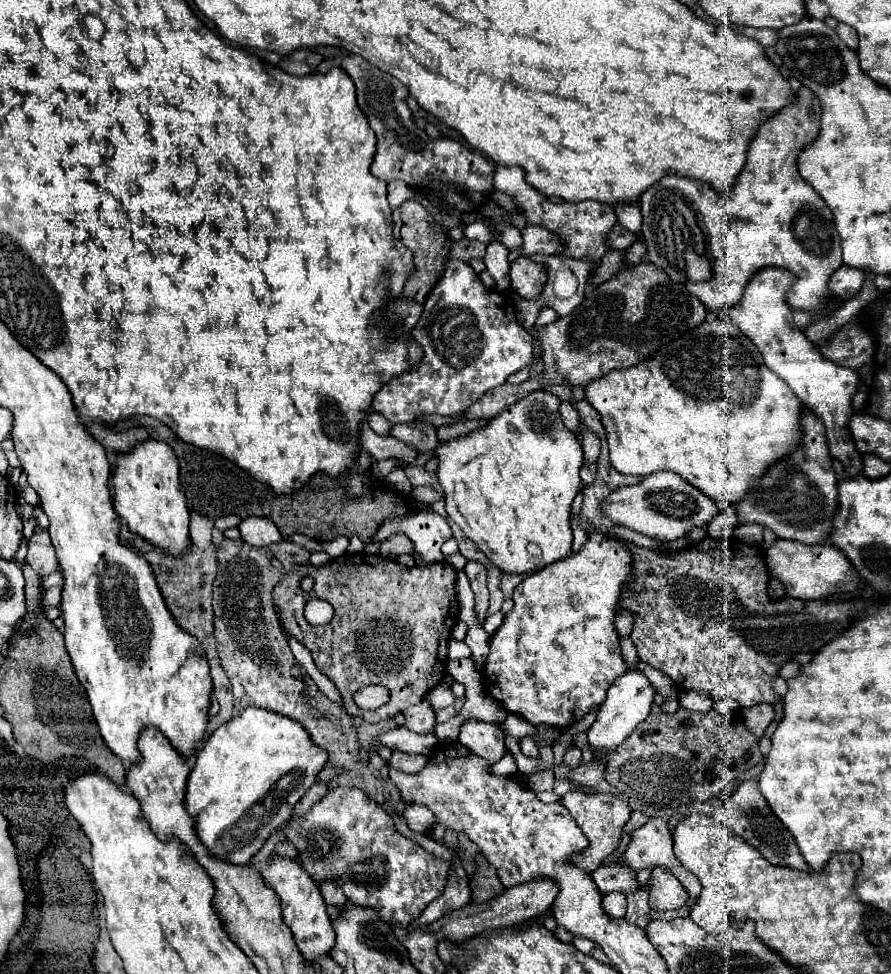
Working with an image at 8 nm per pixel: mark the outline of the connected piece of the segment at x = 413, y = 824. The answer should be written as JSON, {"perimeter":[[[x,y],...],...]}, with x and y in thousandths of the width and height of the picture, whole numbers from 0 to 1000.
{"perimeter":[[[456,826],[453,841],[462,853],[476,855],[476,857],[480,857],[489,845],[489,839],[483,835],[483,831],[471,826]]]}

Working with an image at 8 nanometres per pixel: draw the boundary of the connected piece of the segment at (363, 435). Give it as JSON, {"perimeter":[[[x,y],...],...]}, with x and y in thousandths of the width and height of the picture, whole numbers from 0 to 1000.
{"perimeter":[[[406,432],[404,436],[404,459],[415,465],[422,473],[426,471],[435,471],[435,469],[451,469],[453,465],[453,455],[449,455],[442,449],[429,449],[424,445],[420,445],[413,438],[413,432]]]}

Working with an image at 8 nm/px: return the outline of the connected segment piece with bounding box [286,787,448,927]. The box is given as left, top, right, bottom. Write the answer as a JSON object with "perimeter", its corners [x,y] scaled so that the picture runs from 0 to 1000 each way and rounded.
{"perimeter":[[[377,808],[368,812],[368,816],[350,829],[350,833],[334,841],[325,841],[325,845],[321,847],[321,861],[334,870],[339,882],[337,888],[355,907],[361,902],[379,905],[391,925],[424,933],[426,941],[440,952],[458,952],[465,944],[471,941],[483,925],[496,919],[501,909],[503,886],[494,884],[471,868],[467,868],[462,861],[449,857],[442,849],[440,839],[397,808]]]}

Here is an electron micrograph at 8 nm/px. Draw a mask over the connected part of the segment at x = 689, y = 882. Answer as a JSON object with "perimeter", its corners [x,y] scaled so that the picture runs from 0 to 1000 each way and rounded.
{"perimeter":[[[736,839],[723,845],[718,851],[714,851],[700,876],[700,884],[714,894],[723,890],[738,890],[738,888],[747,890],[772,913],[774,925],[786,919],[788,911],[783,902],[770,890],[765,890],[754,876],[754,857],[750,849],[750,841]]]}

